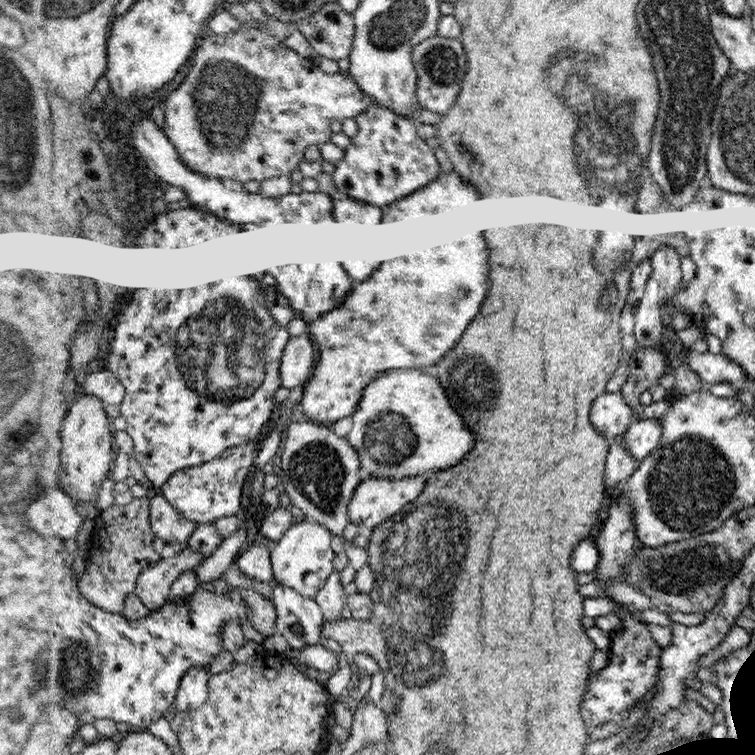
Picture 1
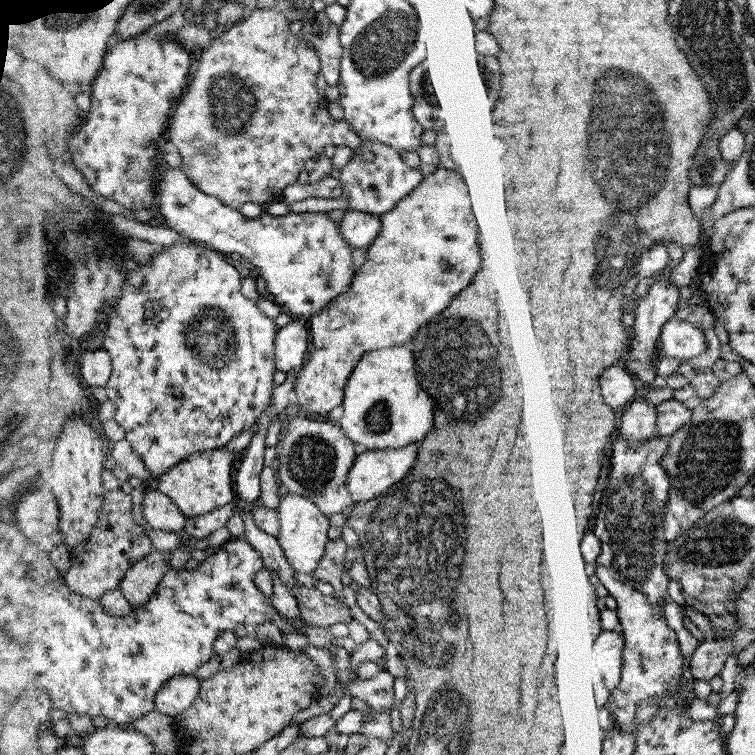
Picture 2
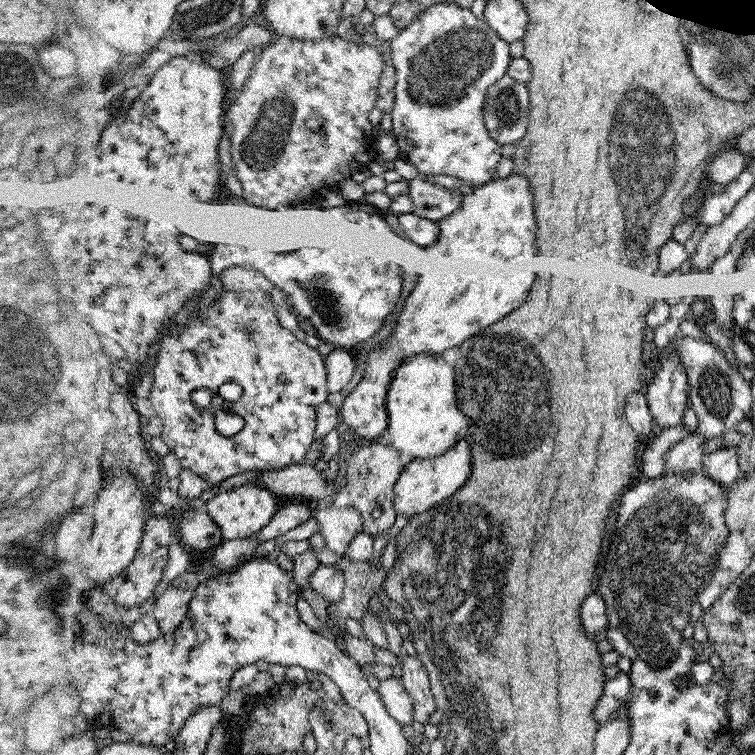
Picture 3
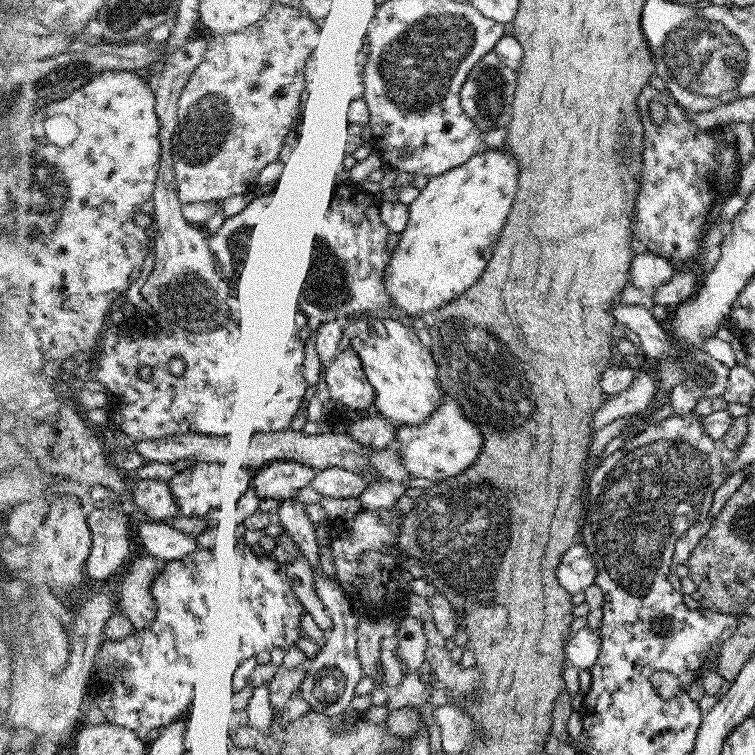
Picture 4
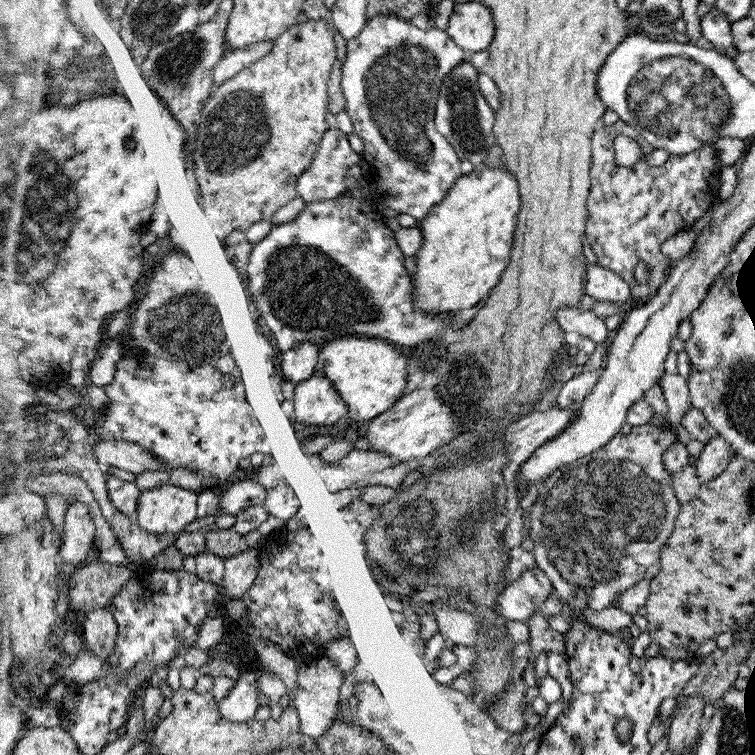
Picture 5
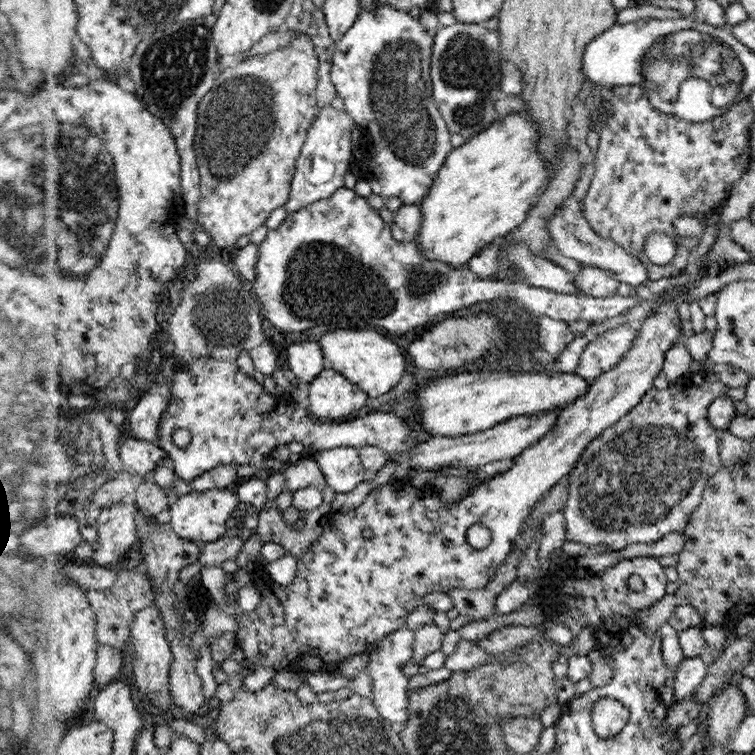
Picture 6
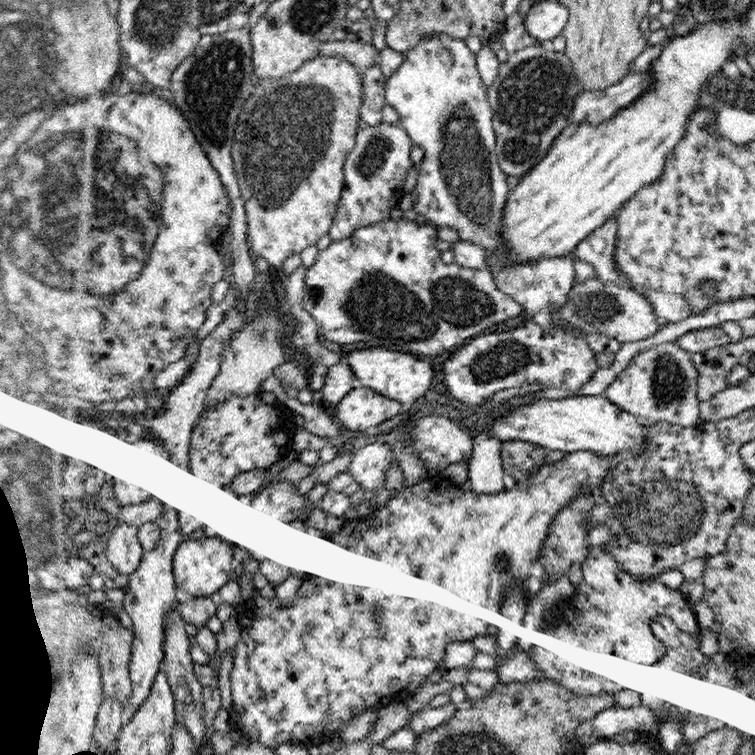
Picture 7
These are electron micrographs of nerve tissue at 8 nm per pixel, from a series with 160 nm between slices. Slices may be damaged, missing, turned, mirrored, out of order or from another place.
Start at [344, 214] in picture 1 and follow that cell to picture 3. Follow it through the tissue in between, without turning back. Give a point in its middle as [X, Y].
[421, 231]

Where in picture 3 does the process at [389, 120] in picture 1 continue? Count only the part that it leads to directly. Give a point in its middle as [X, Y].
[433, 203]

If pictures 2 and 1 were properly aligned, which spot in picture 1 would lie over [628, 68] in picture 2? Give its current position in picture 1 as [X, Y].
[595, 56]

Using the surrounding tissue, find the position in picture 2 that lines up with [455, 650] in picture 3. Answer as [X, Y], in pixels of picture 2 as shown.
[423, 596]

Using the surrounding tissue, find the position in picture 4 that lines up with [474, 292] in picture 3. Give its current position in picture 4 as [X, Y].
[433, 267]

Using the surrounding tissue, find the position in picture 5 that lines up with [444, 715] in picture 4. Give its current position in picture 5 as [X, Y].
[360, 752]

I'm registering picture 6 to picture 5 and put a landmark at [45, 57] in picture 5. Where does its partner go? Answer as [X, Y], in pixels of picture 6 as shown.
[54, 43]

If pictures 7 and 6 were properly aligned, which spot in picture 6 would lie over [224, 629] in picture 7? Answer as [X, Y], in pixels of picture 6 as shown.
[225, 581]

